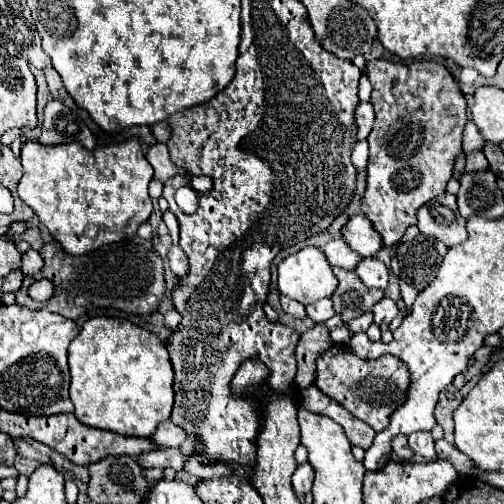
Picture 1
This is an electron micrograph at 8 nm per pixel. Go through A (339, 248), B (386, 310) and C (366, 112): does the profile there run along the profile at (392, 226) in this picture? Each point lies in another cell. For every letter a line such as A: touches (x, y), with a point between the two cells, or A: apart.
A: apart
B: apart
C: touches (374, 118)

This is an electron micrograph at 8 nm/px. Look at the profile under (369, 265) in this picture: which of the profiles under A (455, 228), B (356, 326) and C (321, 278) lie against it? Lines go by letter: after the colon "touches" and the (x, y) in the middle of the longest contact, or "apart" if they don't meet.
A: apart
B: apart
C: apart

